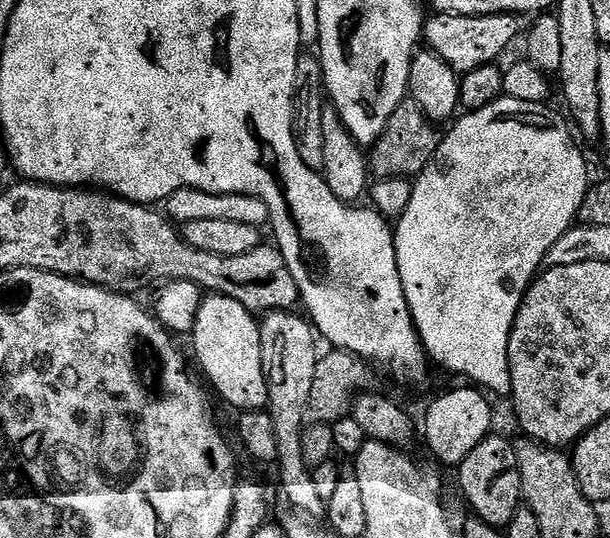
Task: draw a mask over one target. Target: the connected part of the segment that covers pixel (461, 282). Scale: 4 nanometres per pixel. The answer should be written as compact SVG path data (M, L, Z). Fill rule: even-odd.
M500 99L495 104L479 109L475 113L464 112L463 118L459 122L456 120L450 126L452 129L448 131L447 138L444 141L442 138L430 154L427 168L414 178L409 207L405 207L405 211L399 216L393 229L395 263L399 269L400 285L407 300L408 310L411 312L411 319L428 358L434 364L436 361L441 368L448 369L459 377L468 377L471 380L468 382L482 387L488 394L503 393L503 395L511 392L511 373L507 370L507 348L511 328L523 297L527 293L527 286L544 268L553 243L557 243L557 239L561 239L561 235L565 235L567 230L576 224L579 208L589 188L587 161L579 154L578 147L571 142L566 127L550 125L549 122L542 121L531 113L525 114L524 117L519 113L507 114L506 104L508 105L506 100Z

